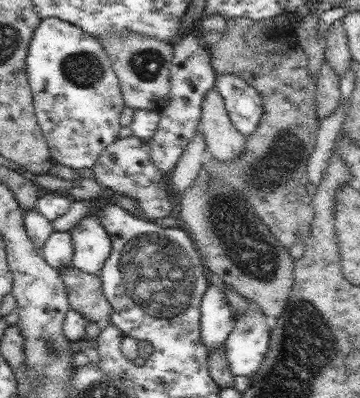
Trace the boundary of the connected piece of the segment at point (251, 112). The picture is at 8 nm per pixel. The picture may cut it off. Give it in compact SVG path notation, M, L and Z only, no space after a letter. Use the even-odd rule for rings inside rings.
M235 74L217 75L214 88L221 94L235 129L246 137L253 134L263 114L259 92Z

